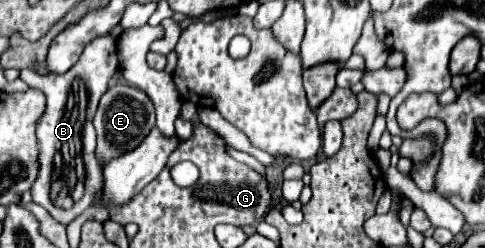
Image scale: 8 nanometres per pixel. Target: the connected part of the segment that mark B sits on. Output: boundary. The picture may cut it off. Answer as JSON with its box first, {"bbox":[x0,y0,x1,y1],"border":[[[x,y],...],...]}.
{"bbox":[20,33,120,223],"border":[[[106,33],[88,43],[78,63],[64,75],[38,75],[30,69],[20,73],[20,79],[26,81],[28,87],[36,87],[46,95],[46,113],[38,121],[36,129],[40,141],[40,173],[32,185],[32,201],[42,205],[58,223],[72,223],[102,191],[104,179],[102,167],[94,157],[96,133],[92,119],[100,97],[118,69],[120,59],[116,57],[116,35]]]}

